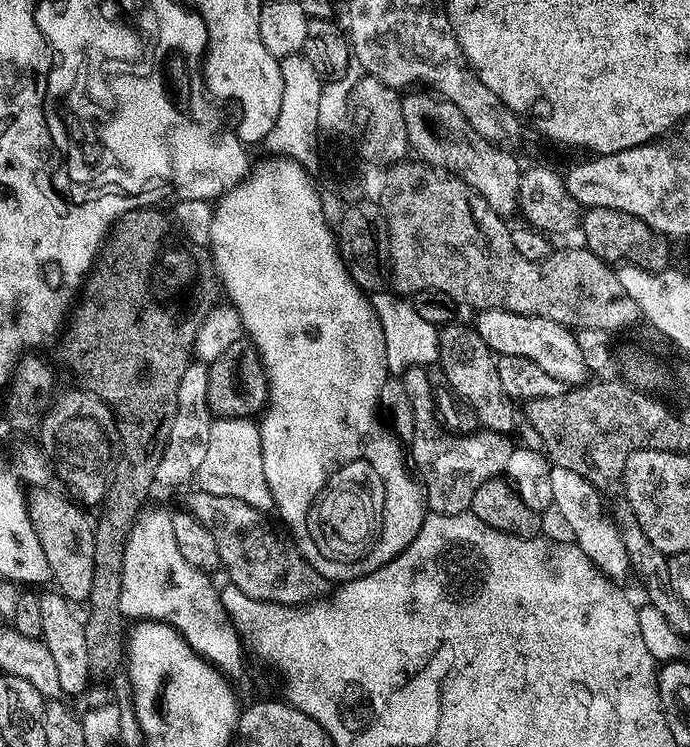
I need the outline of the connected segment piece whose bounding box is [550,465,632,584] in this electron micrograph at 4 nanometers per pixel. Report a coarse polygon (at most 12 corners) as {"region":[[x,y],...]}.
{"region":[[551,467],[553,509],[605,578],[632,572],[623,531],[599,489]]}

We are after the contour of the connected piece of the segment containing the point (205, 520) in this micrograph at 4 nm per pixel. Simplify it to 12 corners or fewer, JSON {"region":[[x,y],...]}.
{"region":[[238,498],[186,504],[235,591],[310,605],[330,581],[291,535]]}

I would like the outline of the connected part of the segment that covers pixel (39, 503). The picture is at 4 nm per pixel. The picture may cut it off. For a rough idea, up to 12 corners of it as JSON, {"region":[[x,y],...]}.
{"region":[[37,487],[28,513],[51,583],[87,601],[93,521],[63,491]]}

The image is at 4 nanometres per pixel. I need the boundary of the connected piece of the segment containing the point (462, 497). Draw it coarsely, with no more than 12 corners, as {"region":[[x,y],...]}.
{"region":[[427,367],[405,368],[410,460],[427,511],[471,509],[510,462],[507,435],[458,436],[436,415]]}

